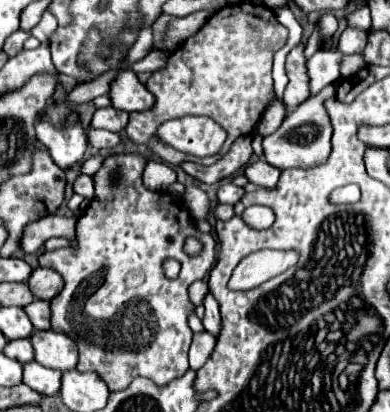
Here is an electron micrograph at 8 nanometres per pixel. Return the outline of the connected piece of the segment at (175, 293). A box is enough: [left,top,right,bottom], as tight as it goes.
[40,154,216,390]

